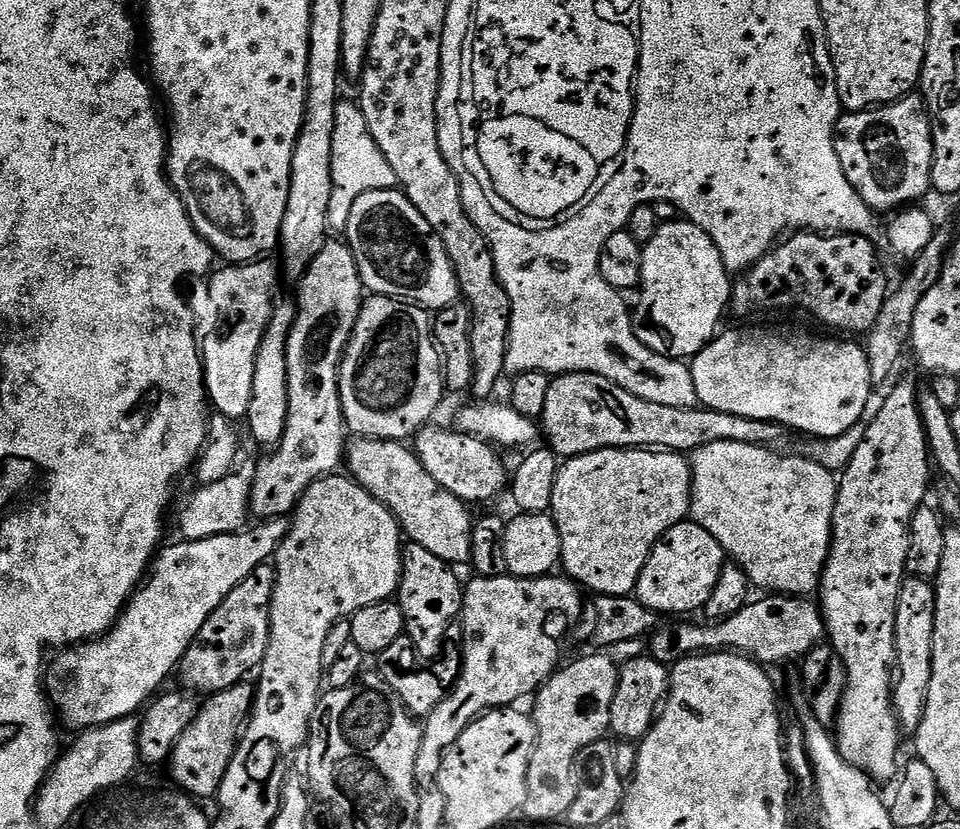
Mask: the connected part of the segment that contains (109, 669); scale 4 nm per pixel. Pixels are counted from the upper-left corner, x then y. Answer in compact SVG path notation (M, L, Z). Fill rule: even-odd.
M277 518L275 520L264 520L257 523L253 532L249 530L241 530L239 532L225 532L223 536L211 536L205 540L185 540L181 539L180 544L172 544L161 547L157 551L155 560L150 565L150 575L147 577L146 583L137 591L136 595L128 601L123 612L120 613L120 619L112 625L111 632L107 633L103 638L97 638L91 642L77 644L71 649L72 652L72 677L67 680L64 676L56 676L52 680L52 688L50 684L50 700L54 705L55 711L58 713L59 719L69 724L75 730L83 730L85 728L97 728L103 724L109 724L115 720L121 720L127 716L136 716L153 699L152 692L159 693L165 687L164 679L168 675L177 671L178 665L184 656L184 652L194 642L195 636L202 630L202 626L206 625L207 618L212 612L218 610L219 604L226 598L228 594L244 579L248 579L254 574L254 570L260 564L267 564L276 555L277 548L286 538L288 529L290 527L289 521L284 518Z

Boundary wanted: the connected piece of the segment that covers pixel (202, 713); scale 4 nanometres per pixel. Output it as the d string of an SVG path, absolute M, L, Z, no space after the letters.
M241 682L231 689L209 695L199 705L196 717L186 726L182 738L174 746L166 761L166 768L172 771L172 780L181 793L193 798L215 797L222 786L222 778L236 753L242 729L251 713L254 701L254 688L248 682Z

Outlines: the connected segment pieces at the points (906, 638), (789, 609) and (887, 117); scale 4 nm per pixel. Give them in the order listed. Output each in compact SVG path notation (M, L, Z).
M909 575L900 587L896 607L896 657L898 675L894 680L893 703L905 733L914 734L924 717L930 694L932 651L934 650L934 616L936 585L931 579Z
M768 594L765 600L753 599L738 614L734 614L725 620L717 620L715 623L705 623L705 628L700 624L668 624L657 627L650 636L650 655L658 662L673 665L688 656L703 654L709 650L727 650L751 656L757 664L769 666L768 664L784 664L787 660L799 661L801 658L821 647L826 640L826 625L824 613L817 601L812 598L801 598L791 594Z
M909 94L902 97L901 100L895 100L893 104L881 104L878 108L867 108L865 112L844 112L841 115L840 120L836 123L838 162L842 162L842 170L850 182L850 186L856 188L856 193L872 207L873 212L877 214L895 213L897 210L915 205L927 192L930 192L932 188L932 121L932 117L928 114L928 105L924 103L924 97L919 94Z

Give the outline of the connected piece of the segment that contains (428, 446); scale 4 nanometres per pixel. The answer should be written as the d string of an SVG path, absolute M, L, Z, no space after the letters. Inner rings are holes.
M429 426L420 429L414 437L416 457L426 466L426 474L438 482L450 494L469 506L484 504L492 500L500 491L507 489L510 484L509 469L504 469L500 461L501 453L487 440L479 440L477 436L467 436L464 432L448 428Z

